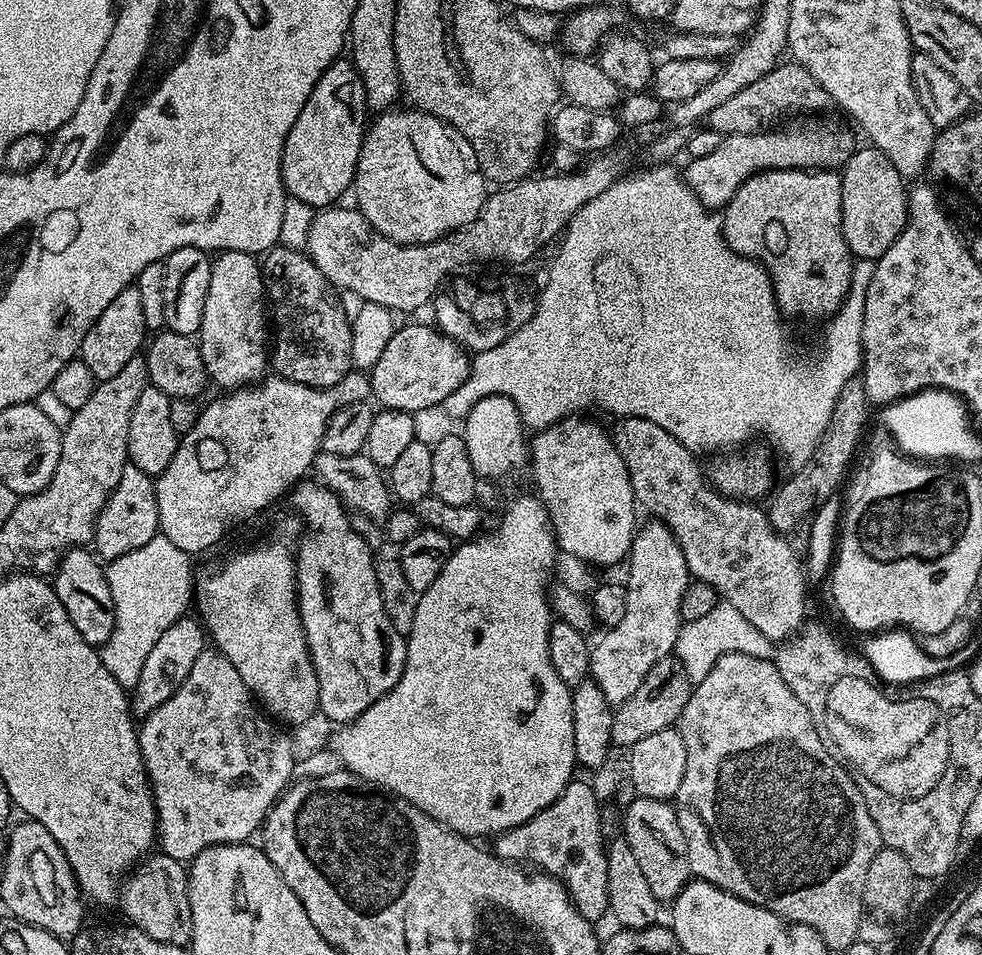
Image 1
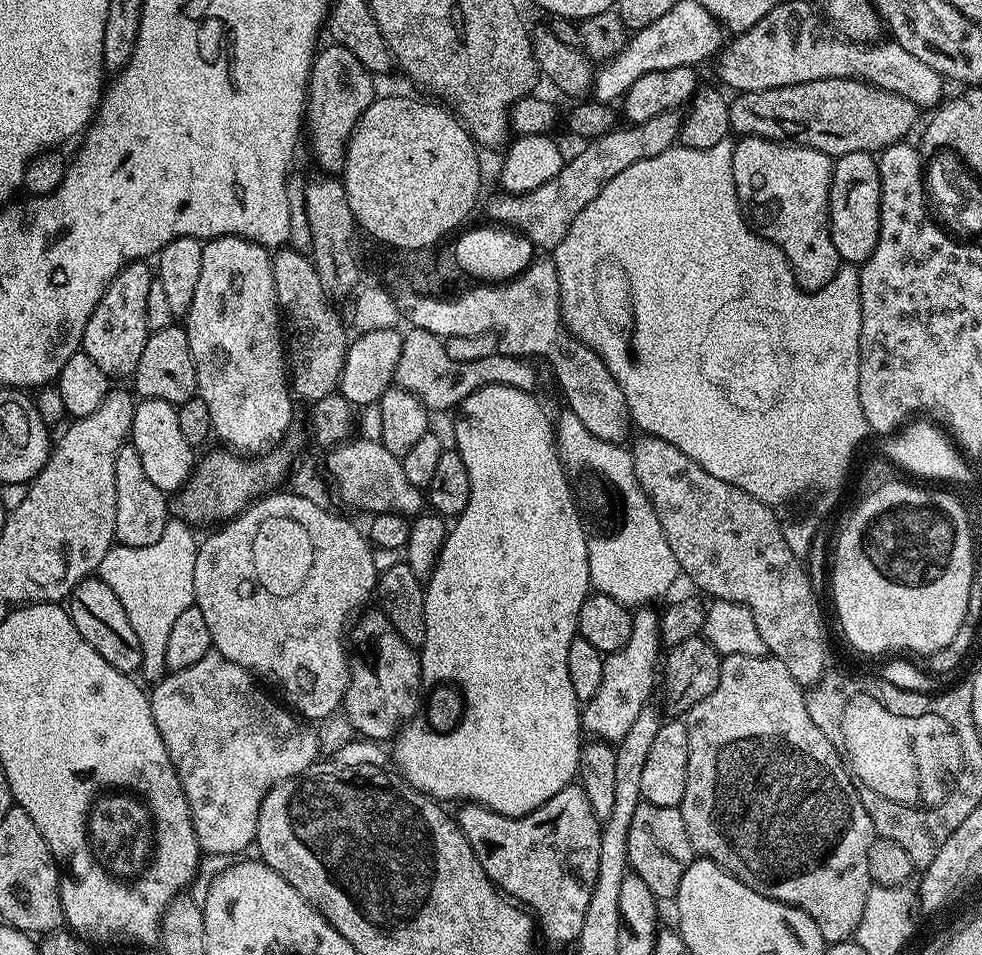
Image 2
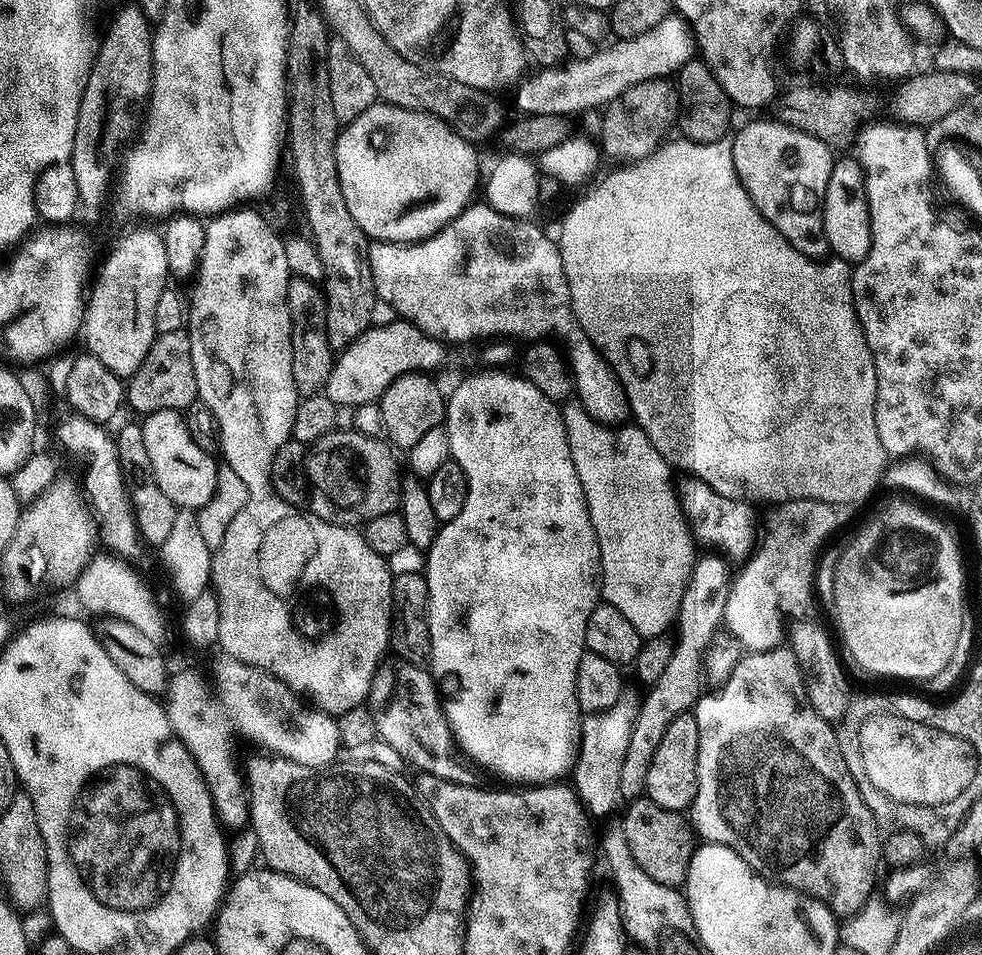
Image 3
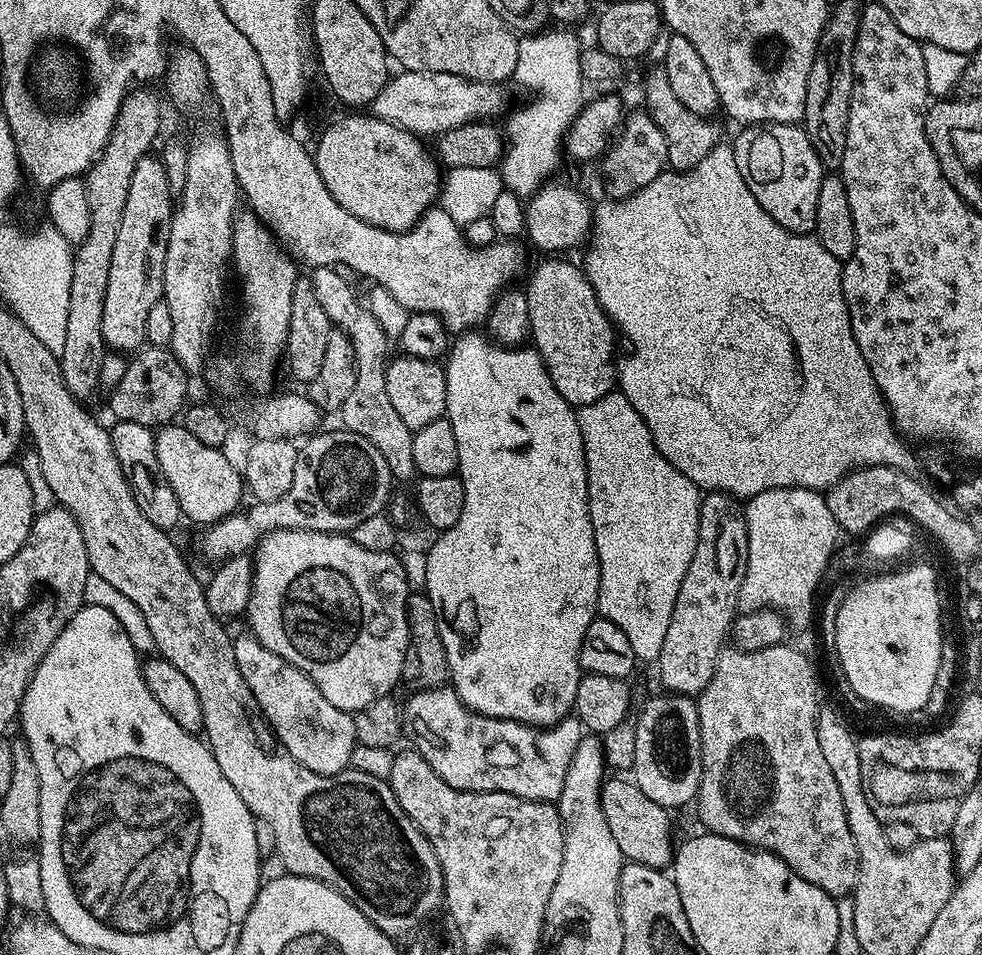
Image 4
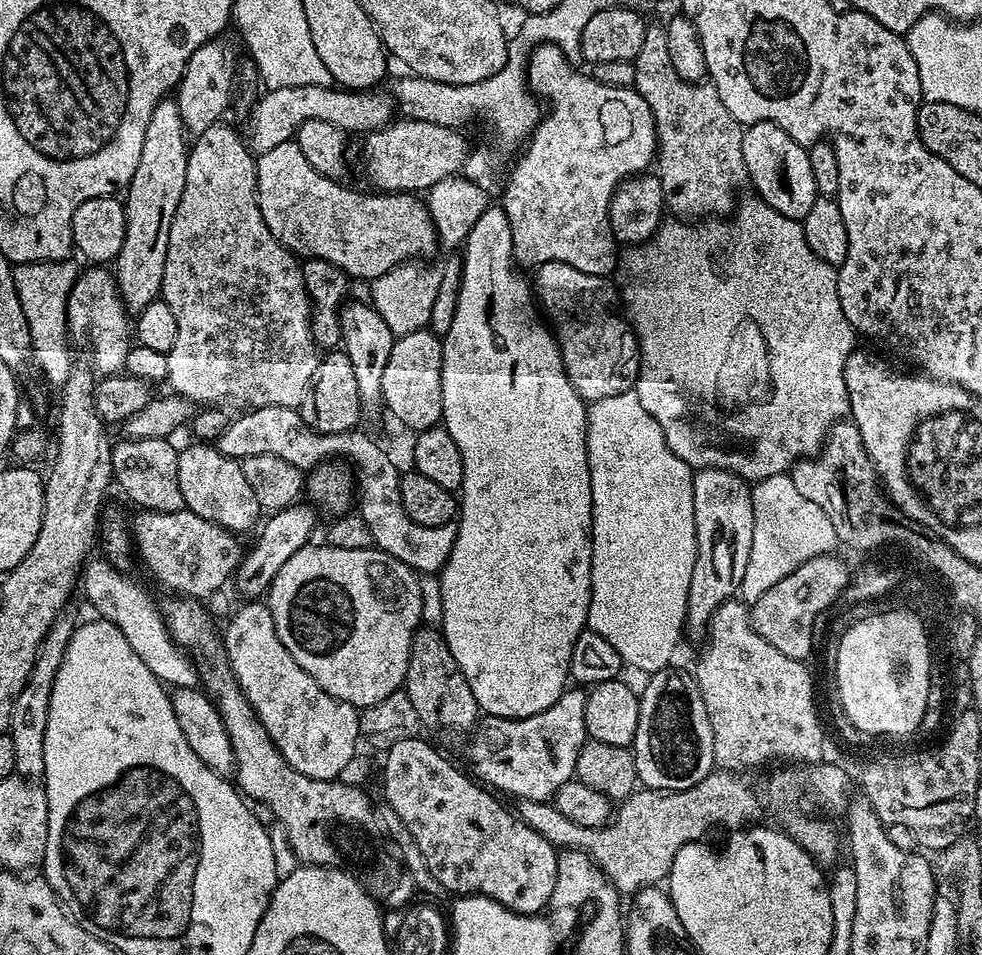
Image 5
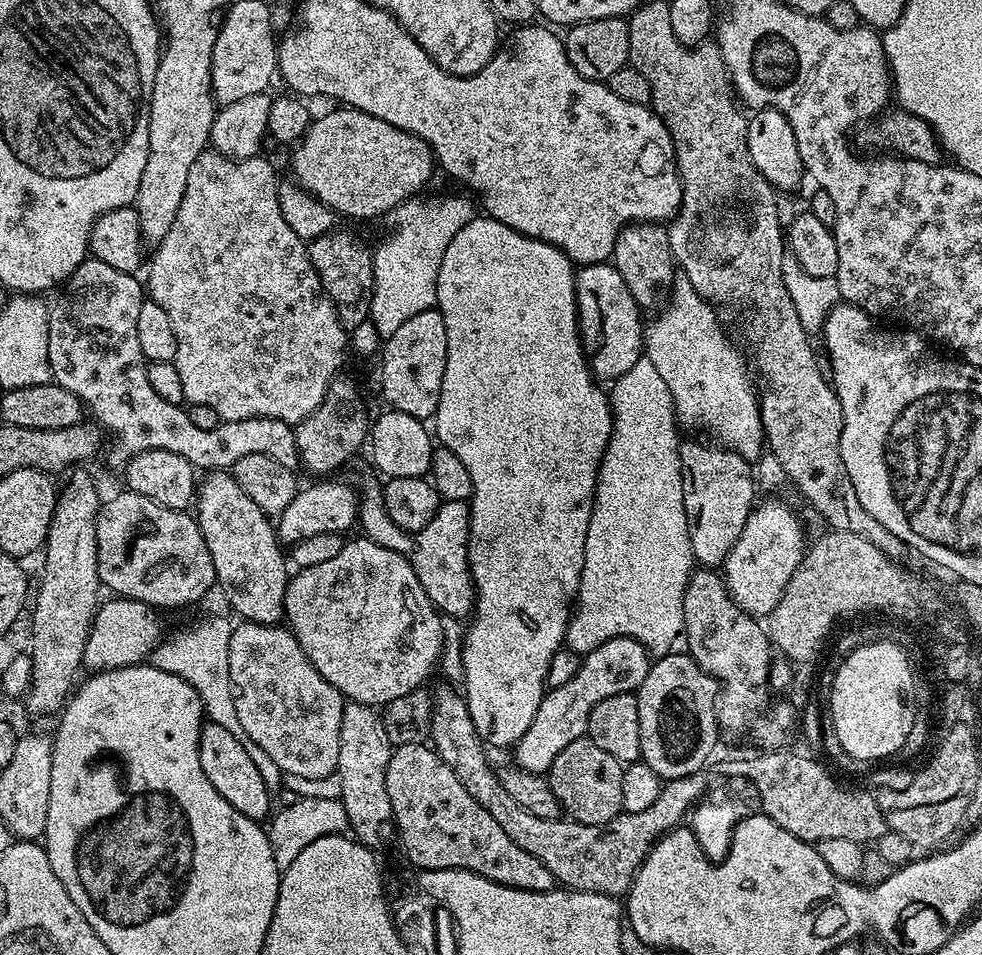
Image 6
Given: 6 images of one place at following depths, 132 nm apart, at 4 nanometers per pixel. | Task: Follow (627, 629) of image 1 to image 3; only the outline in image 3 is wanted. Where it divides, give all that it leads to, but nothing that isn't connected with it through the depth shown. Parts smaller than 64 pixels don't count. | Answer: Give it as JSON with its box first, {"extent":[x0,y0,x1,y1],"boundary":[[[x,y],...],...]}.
{"extent":[570,690,638,816],"boundary":[[[628,690],[621,691],[620,697],[601,712],[585,715],[578,724],[578,747],[570,769],[571,787],[587,815],[604,816],[620,795],[620,770],[622,758],[626,756],[626,742],[630,742],[630,730],[634,726],[638,696]]]}

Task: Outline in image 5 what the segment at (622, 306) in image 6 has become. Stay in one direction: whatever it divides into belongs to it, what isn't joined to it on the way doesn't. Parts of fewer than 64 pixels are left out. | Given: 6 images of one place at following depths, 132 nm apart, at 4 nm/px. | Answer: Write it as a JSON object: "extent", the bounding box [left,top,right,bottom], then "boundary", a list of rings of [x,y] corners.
{"extent":[534,262,640,402],"boundary":[[[546,262],[535,269],[534,275],[534,296],[556,337],[570,386],[574,386],[585,402],[633,391],[636,377],[640,375],[640,341],[636,339],[631,323],[623,315],[615,316],[600,305],[610,303],[615,296],[617,299],[617,289],[615,292],[608,288],[609,281],[605,277],[584,272],[576,264],[566,262]]]}

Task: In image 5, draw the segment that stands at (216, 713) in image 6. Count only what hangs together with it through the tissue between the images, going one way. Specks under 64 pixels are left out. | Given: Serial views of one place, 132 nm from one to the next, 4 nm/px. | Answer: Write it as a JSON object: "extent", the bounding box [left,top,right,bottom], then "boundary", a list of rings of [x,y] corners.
{"extent":[82,558,198,688],"boundary":[[[103,558],[89,559],[82,569],[82,592],[92,603],[97,617],[110,621],[118,630],[122,630],[126,642],[134,649],[134,654],[146,662],[150,674],[159,678],[165,686],[178,688],[195,688],[198,684],[198,668],[191,656],[172,641],[172,635],[164,624],[160,605],[144,588],[139,588],[132,580],[127,580],[121,569],[115,568],[109,560]]]}

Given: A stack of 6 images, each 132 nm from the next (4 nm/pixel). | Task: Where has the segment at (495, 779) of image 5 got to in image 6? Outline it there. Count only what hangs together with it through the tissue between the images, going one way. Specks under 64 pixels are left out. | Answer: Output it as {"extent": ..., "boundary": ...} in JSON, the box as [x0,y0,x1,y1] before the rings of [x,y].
{"extent":[515,638,650,773],"boundary":[[[612,638],[602,642],[594,650],[583,653],[582,663],[576,675],[570,682],[562,682],[562,686],[557,688],[548,688],[544,693],[544,700],[540,704],[539,710],[534,714],[534,722],[526,730],[519,744],[515,745],[516,760],[515,767],[521,768],[524,772],[547,773],[548,767],[570,746],[570,742],[585,739],[588,723],[590,722],[590,710],[602,702],[602,698],[614,698],[614,694],[626,694],[627,692],[635,693],[637,688],[642,686],[650,667],[650,653],[648,649],[642,646],[642,642],[626,638]]]}

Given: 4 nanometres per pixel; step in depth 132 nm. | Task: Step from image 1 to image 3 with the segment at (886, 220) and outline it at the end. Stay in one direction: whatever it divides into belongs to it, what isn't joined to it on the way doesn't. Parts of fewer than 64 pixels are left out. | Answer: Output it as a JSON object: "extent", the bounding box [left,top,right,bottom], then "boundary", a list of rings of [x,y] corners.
{"extent":[824,158,870,265],"boundary":[[[854,158],[837,159],[824,191],[824,229],[828,251],[837,260],[857,265],[870,250],[870,214],[866,202],[864,172]]]}

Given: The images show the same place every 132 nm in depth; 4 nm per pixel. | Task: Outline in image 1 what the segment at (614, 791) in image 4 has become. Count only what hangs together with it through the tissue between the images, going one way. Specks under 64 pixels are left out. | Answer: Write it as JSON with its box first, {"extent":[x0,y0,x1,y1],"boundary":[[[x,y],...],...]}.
{"extent":[622,796,690,902],"boundary":[[[637,796],[623,809],[622,838],[634,853],[654,898],[661,902],[675,900],[676,895],[688,885],[690,879],[686,837],[682,835],[682,826],[678,826],[675,807],[666,800]]]}

